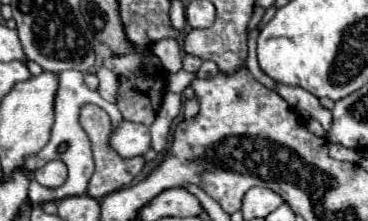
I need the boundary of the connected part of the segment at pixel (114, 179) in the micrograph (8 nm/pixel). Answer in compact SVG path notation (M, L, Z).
M85 129L95 157L95 173L89 181L87 193L95 199L103 199L105 195L129 185L145 165L145 159L139 157L121 157L109 143L111 129Z

